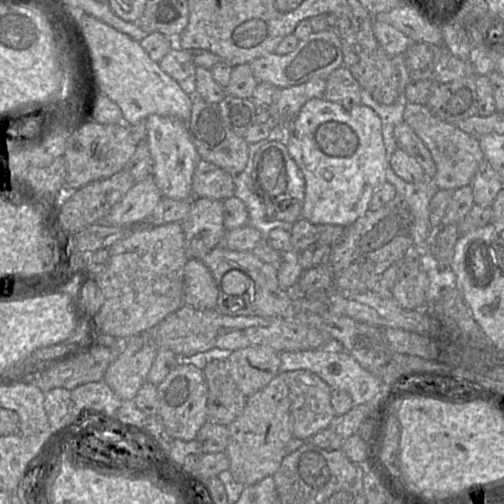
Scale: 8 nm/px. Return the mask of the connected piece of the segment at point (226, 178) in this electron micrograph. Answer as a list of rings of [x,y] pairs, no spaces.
[[[201,159],[193,175],[194,197],[225,200],[232,197],[234,191],[234,176],[215,164]]]

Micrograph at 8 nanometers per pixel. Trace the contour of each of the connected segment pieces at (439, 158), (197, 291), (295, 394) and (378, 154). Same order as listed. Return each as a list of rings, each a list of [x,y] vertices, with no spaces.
[[[407,102],[404,107],[403,121],[411,127],[429,150],[436,166],[433,183],[438,190],[454,191],[471,184],[484,159],[477,138],[464,133],[456,125],[441,120],[426,105]]]
[[[190,258],[185,266],[185,304],[195,309],[215,309],[218,293],[209,268],[201,260]]]
[[[308,370],[285,373],[289,388],[293,437],[308,440],[329,427],[335,412],[331,405],[331,388]]]
[[[325,98],[311,99],[292,121],[286,146],[305,179],[301,218],[312,224],[349,226],[369,210],[373,193],[387,182],[381,120],[367,106],[346,109]]]

